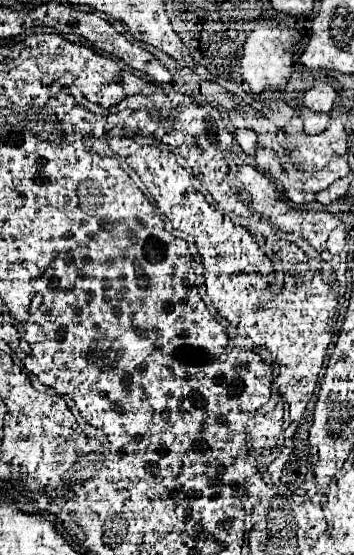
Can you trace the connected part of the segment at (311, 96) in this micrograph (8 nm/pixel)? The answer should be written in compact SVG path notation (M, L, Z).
M320 81L318 85L314 85L314 87L310 87L308 91L304 91L302 101L304 101L304 105L310 107L312 111L328 113L328 111L332 111L334 97L336 97L336 91L330 87L330 83Z

